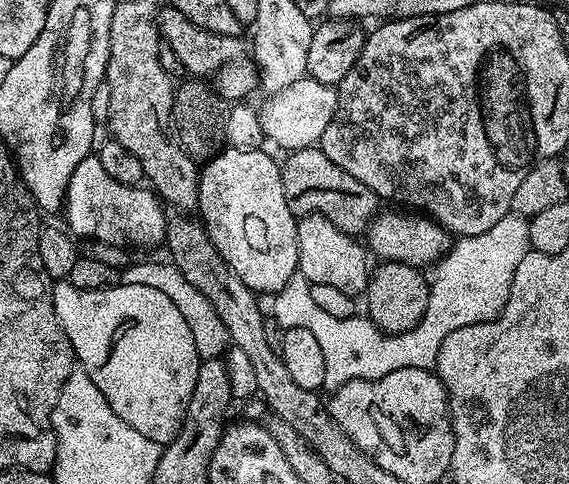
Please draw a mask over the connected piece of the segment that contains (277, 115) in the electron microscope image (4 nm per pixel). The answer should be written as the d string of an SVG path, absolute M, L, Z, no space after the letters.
M307 77L280 89L280 93L265 101L267 103L261 104L258 113L260 125L264 125L264 133L271 144L283 147L283 152L289 153L321 144L324 129L328 129L328 121L332 121L338 108L338 92Z

